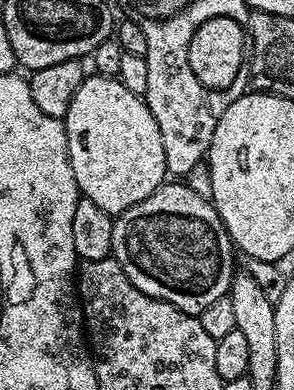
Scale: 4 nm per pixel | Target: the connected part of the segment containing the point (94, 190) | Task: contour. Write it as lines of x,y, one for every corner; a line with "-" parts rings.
86,75
79,90
75,90
75,98
71,98
71,106
67,106
63,123
77,191
84,199
95,202
99,210
107,210
110,214
125,212
166,183
163,134
159,134
159,126
148,104
142,97
131,94
131,90
127,90
120,80
111,76

